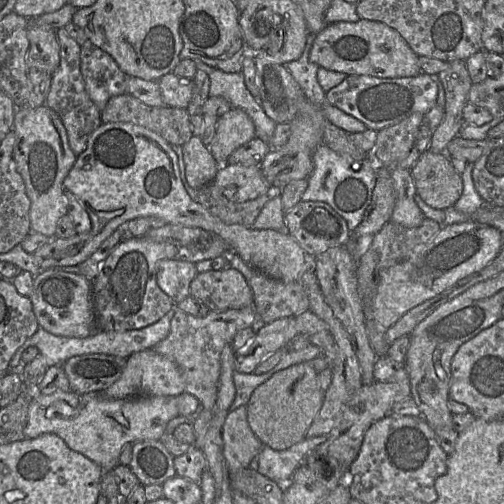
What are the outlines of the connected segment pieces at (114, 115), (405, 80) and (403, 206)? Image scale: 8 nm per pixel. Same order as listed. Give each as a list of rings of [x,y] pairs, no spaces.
[[[129,94],[110,98],[100,117],[102,123],[128,122],[145,127],[171,145],[183,146],[194,135],[187,109],[149,106]]]
[[[347,75],[337,86],[325,93],[328,103],[363,122],[368,129],[379,131],[415,114],[425,114],[437,104],[438,84],[431,75],[414,77],[376,78]]]
[[[393,167],[391,177],[396,194],[391,220],[404,227],[418,227],[426,217],[415,202],[416,187],[410,170]]]

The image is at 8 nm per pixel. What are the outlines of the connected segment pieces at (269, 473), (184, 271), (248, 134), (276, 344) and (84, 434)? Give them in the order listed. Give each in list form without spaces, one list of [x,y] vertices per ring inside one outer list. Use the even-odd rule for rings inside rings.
[[[325,435],[304,438],[280,451],[264,445],[250,467],[279,484],[285,484],[313,450],[327,439]]]
[[[181,257],[160,260],[156,266],[158,286],[175,304],[190,295],[190,286],[197,274],[195,263]]]
[[[232,108],[219,117],[209,150],[221,167],[228,164],[227,159],[232,152],[254,138],[255,127],[250,117],[243,110]]]
[[[294,317],[266,323],[242,352],[234,352],[236,370],[253,373],[264,359],[285,348],[298,334]]]
[[[35,387],[28,408],[24,438],[34,439],[46,433],[55,434],[70,449],[84,455],[105,472],[119,464],[119,455],[125,444],[160,440],[164,435],[171,434],[179,423],[186,420],[192,423],[193,417],[178,416],[176,396],[109,399],[103,393],[80,394],[71,390],[44,395],[38,393]]]

